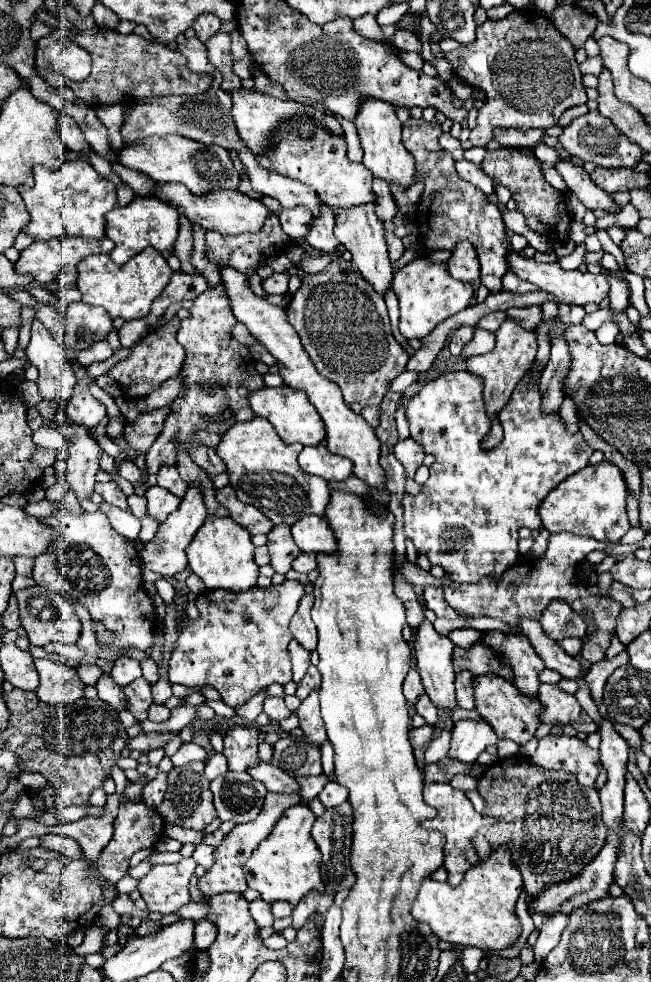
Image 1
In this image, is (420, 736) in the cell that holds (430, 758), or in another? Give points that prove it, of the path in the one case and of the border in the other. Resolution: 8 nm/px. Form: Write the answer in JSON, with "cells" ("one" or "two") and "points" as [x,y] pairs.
{"cells":"two","points":[[426,747],[431,743],[431,740],[434,739],[434,737],[436,737],[437,732],[439,732]]}

